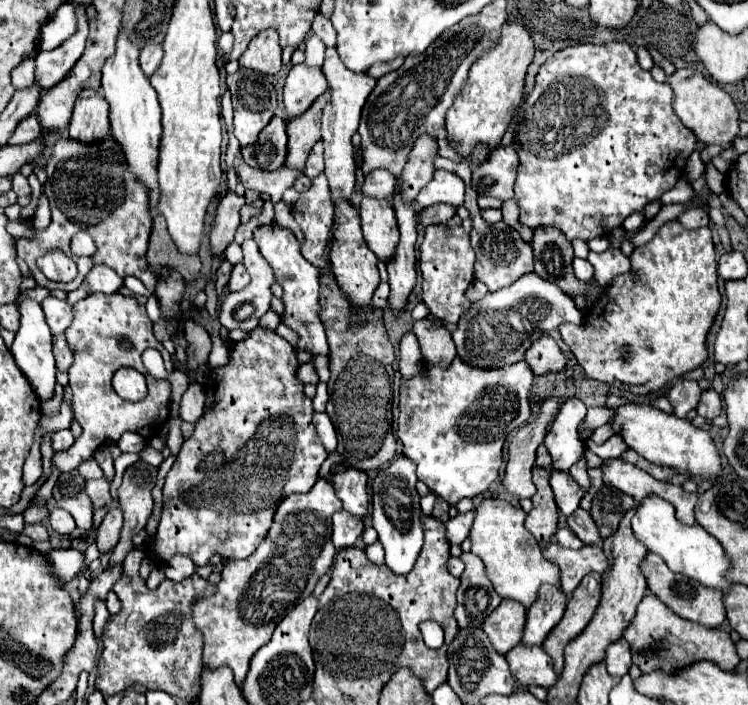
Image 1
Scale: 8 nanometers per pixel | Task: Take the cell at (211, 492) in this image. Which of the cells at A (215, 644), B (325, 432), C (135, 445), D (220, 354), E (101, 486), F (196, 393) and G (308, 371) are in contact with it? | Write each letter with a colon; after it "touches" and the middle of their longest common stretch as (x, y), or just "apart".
A: touches (272, 521)
B: touches (317, 434)
C: apart
D: touches (224, 363)
E: apart
F: touches (204, 403)
G: touches (297, 376)

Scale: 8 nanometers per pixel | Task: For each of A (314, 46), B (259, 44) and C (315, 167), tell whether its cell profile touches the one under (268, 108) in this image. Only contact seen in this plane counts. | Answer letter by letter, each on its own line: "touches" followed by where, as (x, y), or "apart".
A: apart
B: touches (255, 70)
C: apart

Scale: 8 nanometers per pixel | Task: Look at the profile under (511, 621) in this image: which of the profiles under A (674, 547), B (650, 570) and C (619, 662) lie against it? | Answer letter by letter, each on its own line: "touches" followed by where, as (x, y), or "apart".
A: apart
B: apart
C: apart

